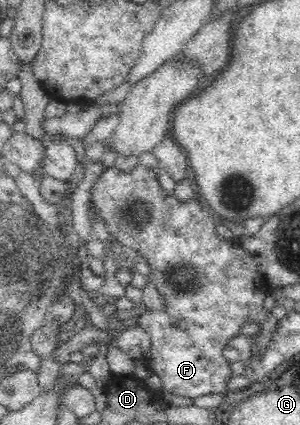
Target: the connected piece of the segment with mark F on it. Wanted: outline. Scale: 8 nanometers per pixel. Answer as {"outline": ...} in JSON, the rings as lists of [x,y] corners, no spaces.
{"outline":[[[141,163],[131,171],[121,171],[114,166],[105,169],[96,178],[90,192],[90,207],[105,221],[109,235],[127,252],[138,253],[145,262],[147,260],[151,269],[148,282],[164,300],[162,309],[141,308],[134,312],[132,319],[132,324],[141,327],[151,338],[152,346],[145,359],[161,378],[163,392],[193,399],[211,392],[227,394],[227,382],[234,375],[229,366],[231,363],[224,361],[222,351],[227,348],[229,340],[240,334],[240,326],[245,321],[259,322],[261,334],[251,344],[250,360],[251,357],[261,359],[278,325],[271,311],[263,307],[263,300],[272,288],[257,269],[253,258],[238,240],[222,241],[216,236],[216,226],[199,197],[180,202],[173,194],[168,196],[161,189],[157,172]]]}

